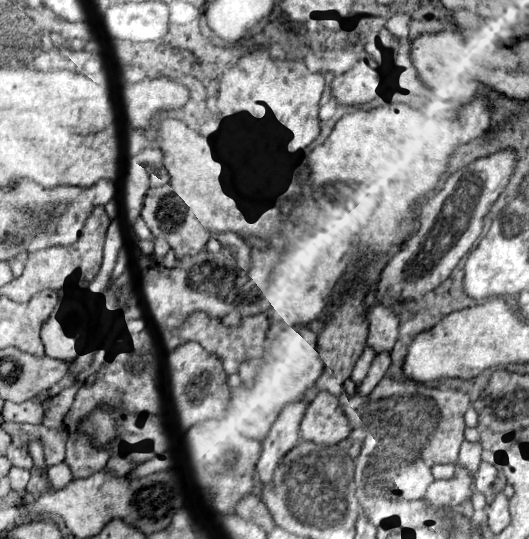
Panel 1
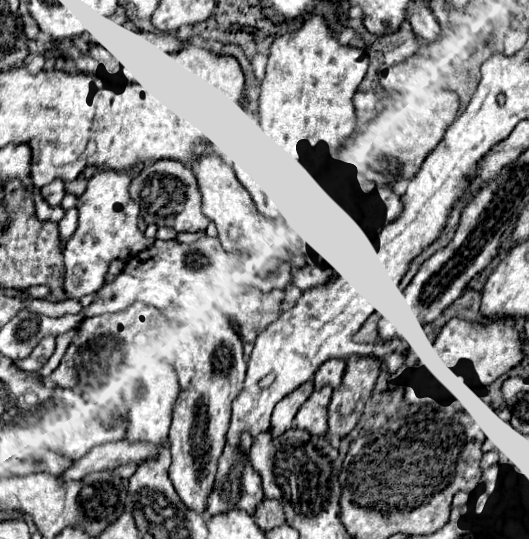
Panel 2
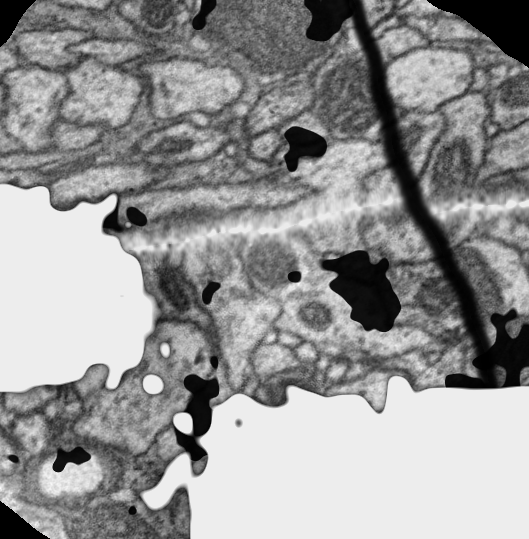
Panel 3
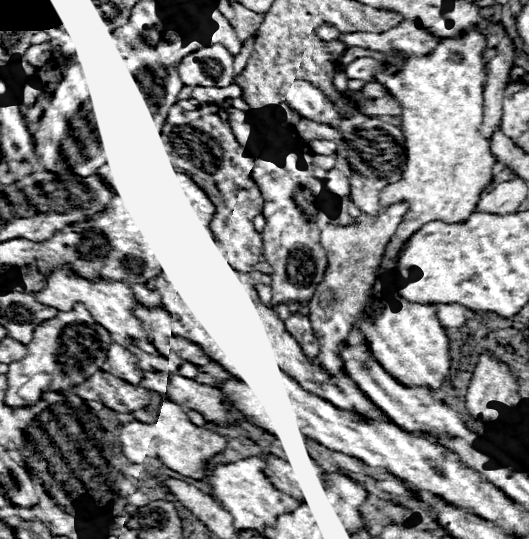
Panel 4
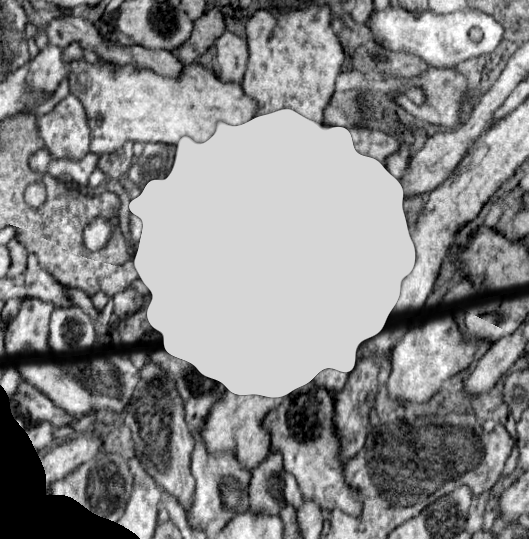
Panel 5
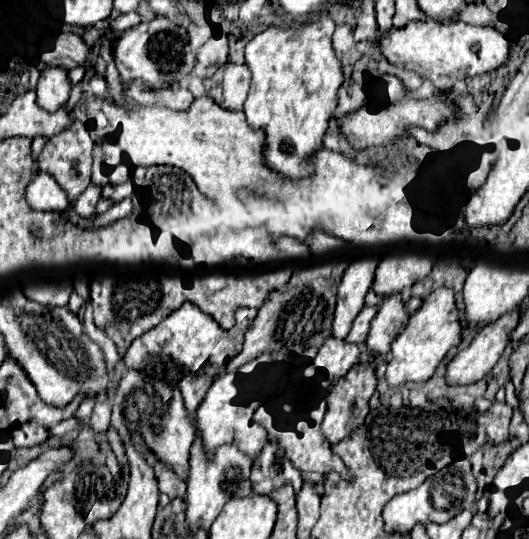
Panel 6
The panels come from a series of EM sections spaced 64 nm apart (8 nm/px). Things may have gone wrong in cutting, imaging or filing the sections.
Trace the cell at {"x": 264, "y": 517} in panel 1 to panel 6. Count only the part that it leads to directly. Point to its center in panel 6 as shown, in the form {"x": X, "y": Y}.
{"x": 308, "y": 501}

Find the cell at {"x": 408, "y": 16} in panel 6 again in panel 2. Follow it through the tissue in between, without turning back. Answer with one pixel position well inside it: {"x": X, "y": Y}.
{"x": 425, "y": 27}

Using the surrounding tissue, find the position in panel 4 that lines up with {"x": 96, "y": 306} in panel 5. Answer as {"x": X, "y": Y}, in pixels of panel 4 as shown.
{"x": 236, "y": 88}

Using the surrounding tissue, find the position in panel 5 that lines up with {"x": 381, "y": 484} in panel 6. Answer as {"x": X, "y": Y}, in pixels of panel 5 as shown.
{"x": 383, "y": 512}

